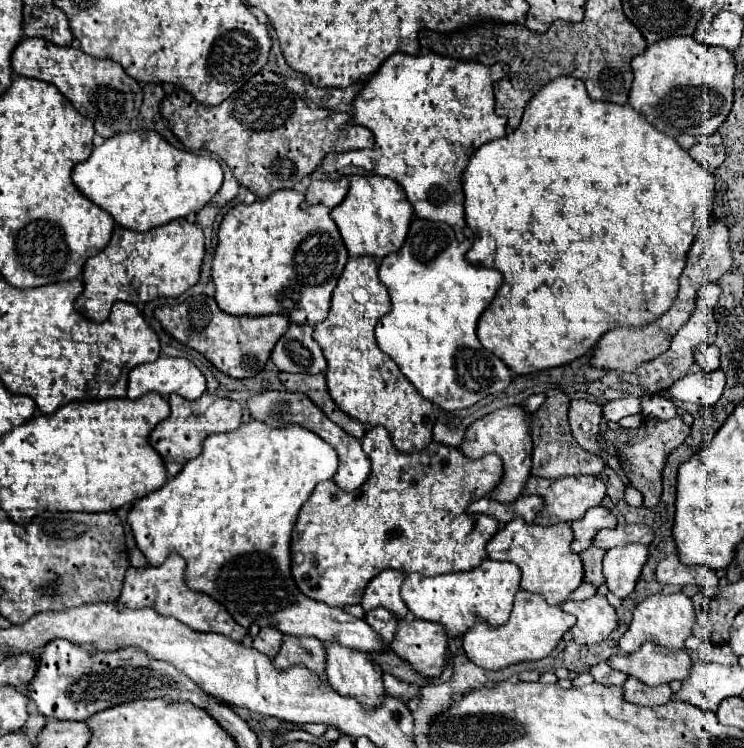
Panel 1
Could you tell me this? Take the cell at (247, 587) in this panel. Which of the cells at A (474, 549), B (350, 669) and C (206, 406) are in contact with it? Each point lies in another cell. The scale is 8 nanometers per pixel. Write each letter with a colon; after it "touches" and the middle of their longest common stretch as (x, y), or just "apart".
A: touches (290, 555)
B: touches (347, 646)
C: touches (202, 448)

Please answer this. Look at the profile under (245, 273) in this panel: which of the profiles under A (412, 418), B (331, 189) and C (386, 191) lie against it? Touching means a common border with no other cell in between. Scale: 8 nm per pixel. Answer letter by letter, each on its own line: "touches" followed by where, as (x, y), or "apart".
A: touches (332, 294)
B: touches (314, 204)
C: touches (339, 233)

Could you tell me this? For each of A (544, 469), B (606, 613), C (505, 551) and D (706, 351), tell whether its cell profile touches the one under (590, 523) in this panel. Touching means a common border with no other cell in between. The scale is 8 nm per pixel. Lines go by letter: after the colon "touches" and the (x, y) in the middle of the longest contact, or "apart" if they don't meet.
A: apart
B: apart
C: touches (572, 540)
D: apart

